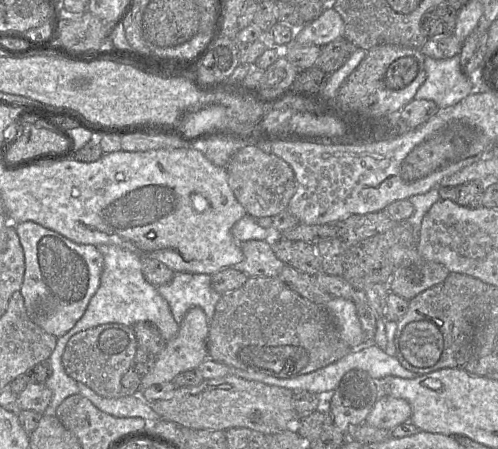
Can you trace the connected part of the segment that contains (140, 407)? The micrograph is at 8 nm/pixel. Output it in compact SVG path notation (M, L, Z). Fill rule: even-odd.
M77 382L79 394L89 399L99 410L119 418L140 417L149 423L159 420L158 414L140 395L105 398L81 382Z

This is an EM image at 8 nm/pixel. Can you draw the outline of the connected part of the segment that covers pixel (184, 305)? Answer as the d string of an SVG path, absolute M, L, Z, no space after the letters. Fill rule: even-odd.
M174 273L170 283L156 288L168 302L177 324L181 324L189 309L199 307L205 312L210 327L216 305L222 296L213 289L210 275Z

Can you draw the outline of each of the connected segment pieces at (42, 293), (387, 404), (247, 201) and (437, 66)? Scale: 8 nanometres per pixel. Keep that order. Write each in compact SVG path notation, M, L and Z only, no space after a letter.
M35 222L18 223L14 229L25 258L20 293L30 320L57 338L65 335L83 316L100 285L103 256L95 245L78 244Z
M381 395L365 422L375 428L392 431L396 426L409 422L411 415L412 408L406 400Z
M247 145L236 152L226 166L229 186L238 202L254 219L274 217L285 211L296 192L292 168L281 158L267 154L256 145Z
M458 55L444 60L425 57L423 64L426 79L417 90L415 100L430 100L439 109L445 109L473 92L473 84L462 72Z

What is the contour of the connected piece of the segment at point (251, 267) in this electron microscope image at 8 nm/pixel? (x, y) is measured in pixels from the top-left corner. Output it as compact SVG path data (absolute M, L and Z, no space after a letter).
M252 240L241 243L244 260L234 266L248 277L278 277L286 265L279 260L272 248L271 241Z

